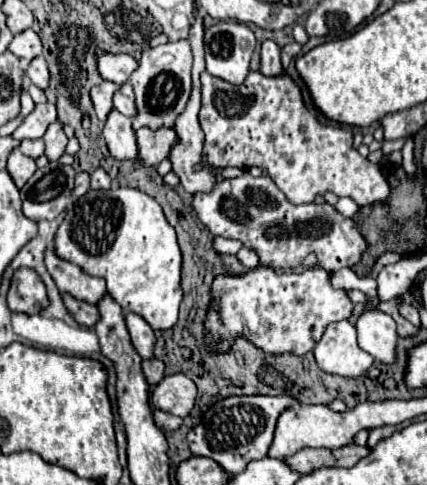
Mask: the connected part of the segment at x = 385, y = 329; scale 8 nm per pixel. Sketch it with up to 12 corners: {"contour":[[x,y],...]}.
{"contour":[[367,308],[355,328],[375,360],[395,360],[397,332],[389,314]]}

